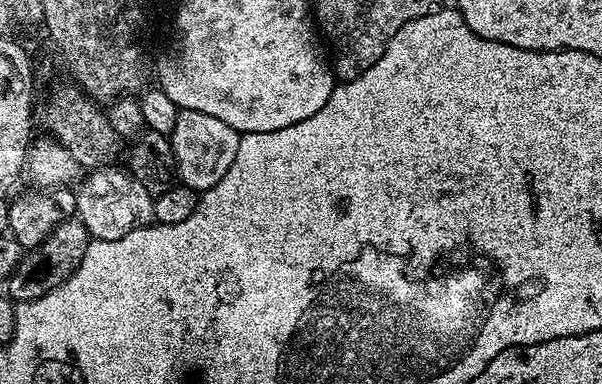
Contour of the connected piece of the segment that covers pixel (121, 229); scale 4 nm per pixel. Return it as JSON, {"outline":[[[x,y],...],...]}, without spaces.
{"outline":[[[112,167],[86,172],[76,186],[77,217],[87,227],[92,240],[123,239],[131,231],[154,224],[154,198],[147,187],[130,177],[128,172],[121,170],[120,173],[119,170],[120,168]]]}

